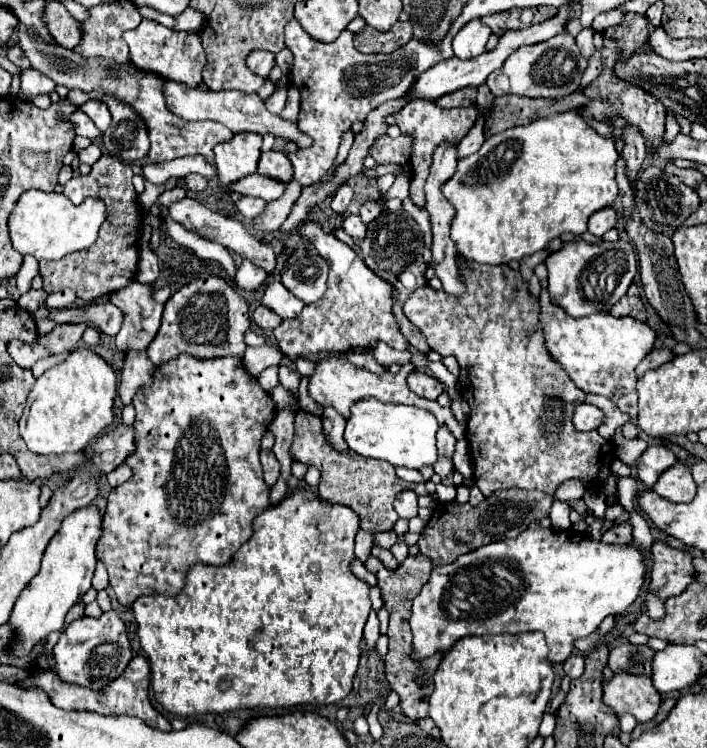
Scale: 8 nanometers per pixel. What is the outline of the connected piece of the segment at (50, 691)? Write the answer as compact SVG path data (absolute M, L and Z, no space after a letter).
M136 656L130 660L130 664L126 666L124 674L118 676L118 680L114 680L112 684L104 686L102 690L90 690L90 688L82 688L76 684L66 684L64 680L60 680L56 674L48 672L40 672L38 676L32 674L26 680L16 682L18 688L40 688L48 694L50 702L54 702L56 708L62 710L88 710L88 712L98 712L102 716L110 716L110 714L126 714L126 716L136 716L140 720L144 720L148 726L152 728L160 728L160 730L172 730L170 722L160 716L158 710L154 710L154 706L148 700L148 684L150 684L150 666L148 660L144 656Z

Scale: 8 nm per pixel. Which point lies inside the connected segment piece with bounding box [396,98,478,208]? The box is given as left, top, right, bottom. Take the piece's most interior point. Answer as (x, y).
(428, 126)

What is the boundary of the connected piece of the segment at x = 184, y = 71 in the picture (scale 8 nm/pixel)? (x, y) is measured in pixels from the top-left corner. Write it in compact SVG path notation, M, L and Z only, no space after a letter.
M142 20L138 28L124 32L124 42L130 46L130 60L142 70L156 72L168 80L184 82L190 88L198 88L202 84L202 68L206 64L204 48L198 40L196 32L174 32L162 24L152 20Z

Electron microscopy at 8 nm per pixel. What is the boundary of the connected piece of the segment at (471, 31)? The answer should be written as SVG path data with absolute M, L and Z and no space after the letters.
M470 20L452 40L454 54L462 60L476 58L484 52L492 30L482 20Z

